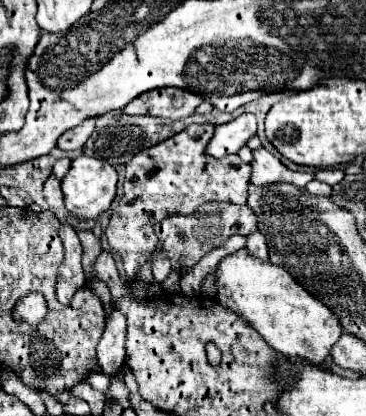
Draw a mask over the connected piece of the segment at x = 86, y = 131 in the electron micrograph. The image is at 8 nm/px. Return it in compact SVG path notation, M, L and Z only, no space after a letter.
M89 118L89 122L81 122L77 128L71 128L65 134L61 134L61 138L57 140L57 148L61 148L61 150L83 148L83 144L91 136L93 128L95 128L95 118Z

